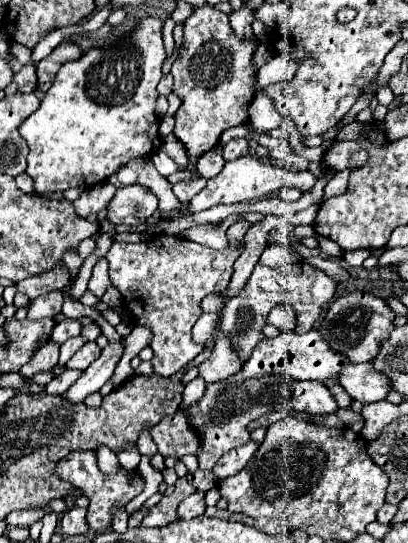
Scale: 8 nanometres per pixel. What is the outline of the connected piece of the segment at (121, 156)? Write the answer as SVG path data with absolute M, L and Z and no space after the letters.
M144 18L124 44L92 48L80 60L66 62L58 70L40 108L20 126L30 148L26 172L32 176L38 194L94 186L110 178L128 160L149 156L160 148L154 106L164 58L162 22Z

